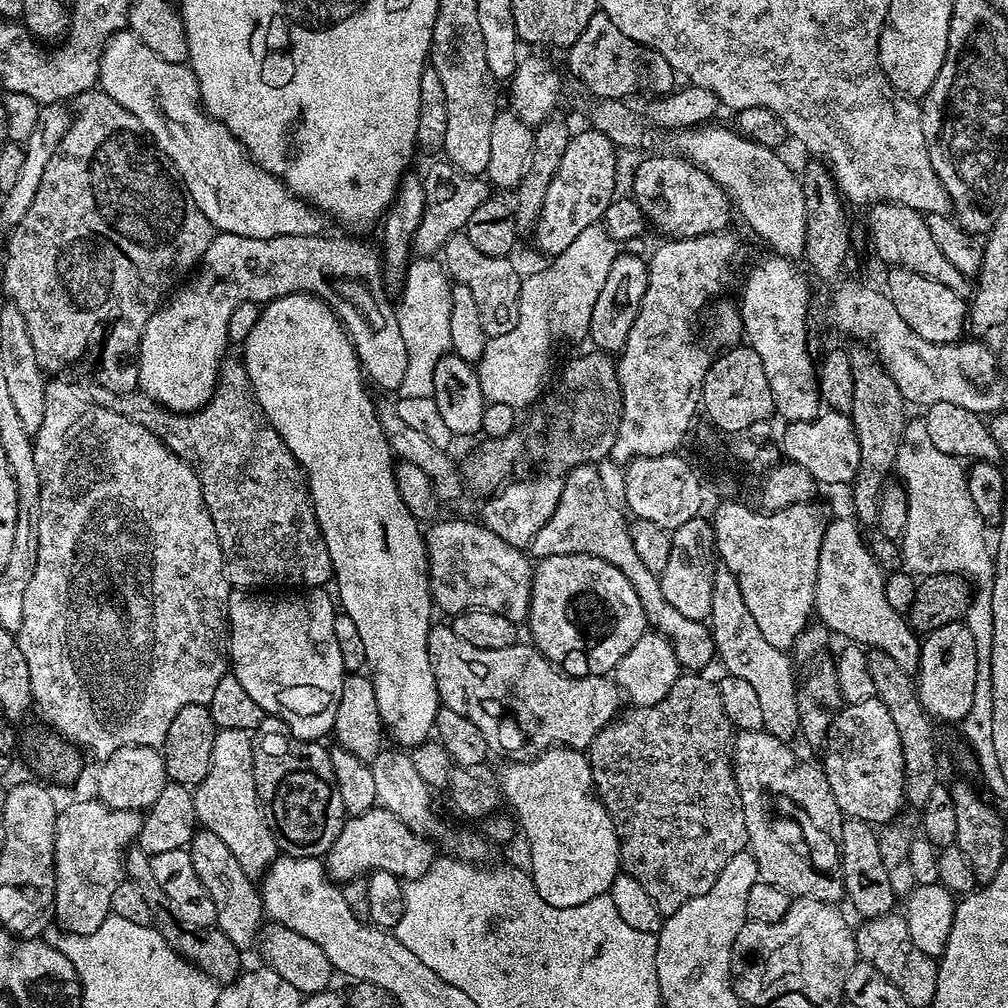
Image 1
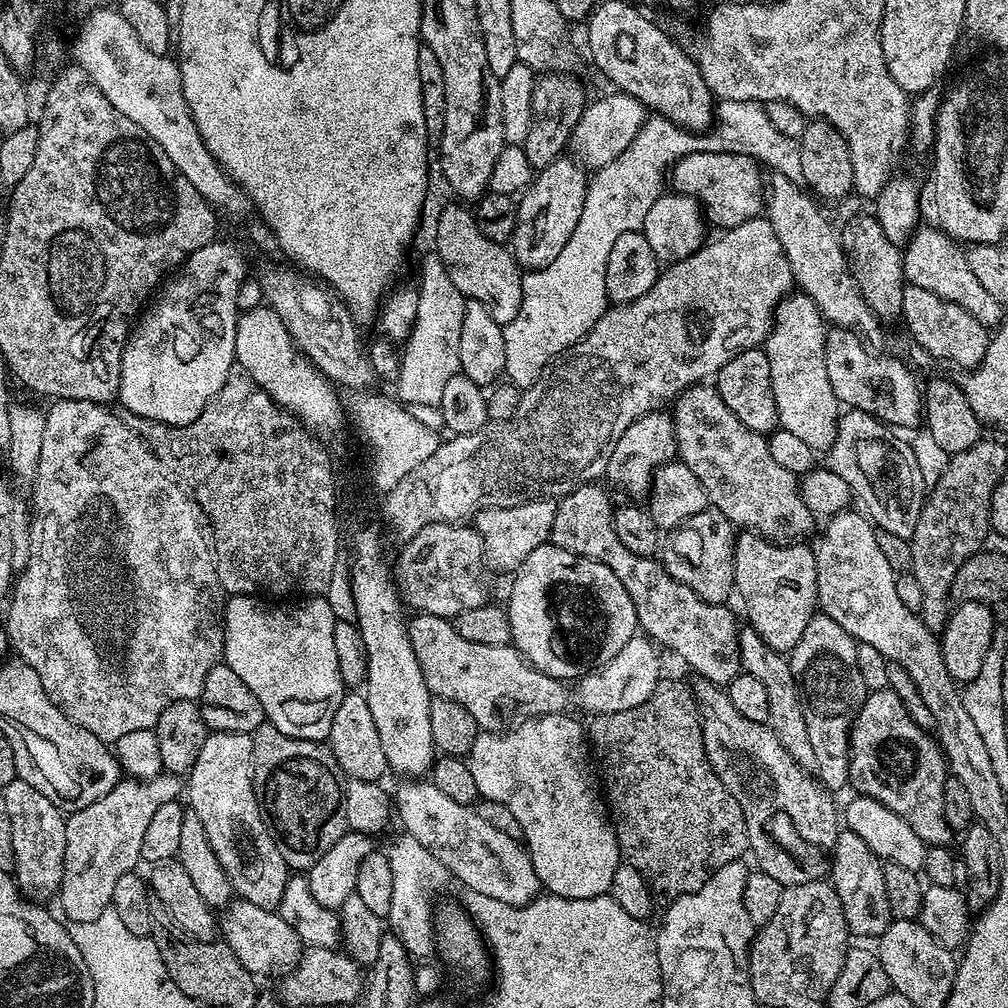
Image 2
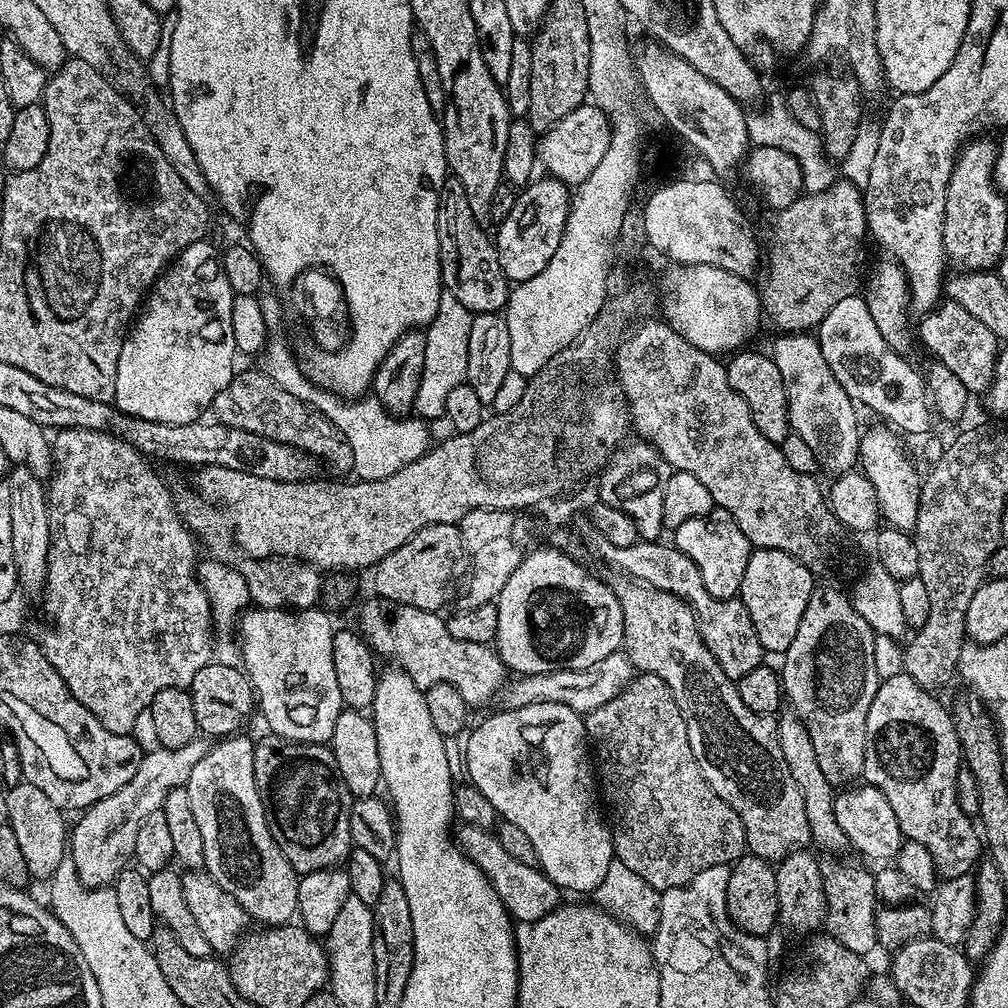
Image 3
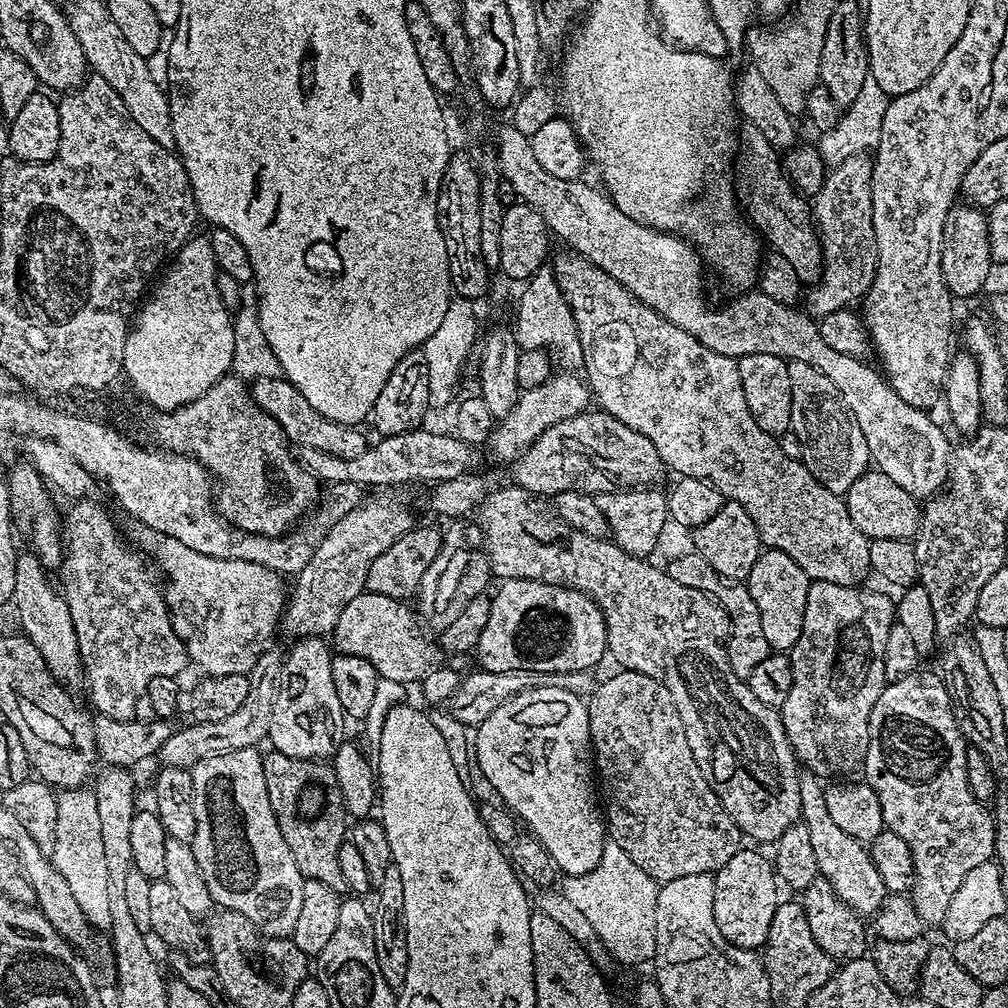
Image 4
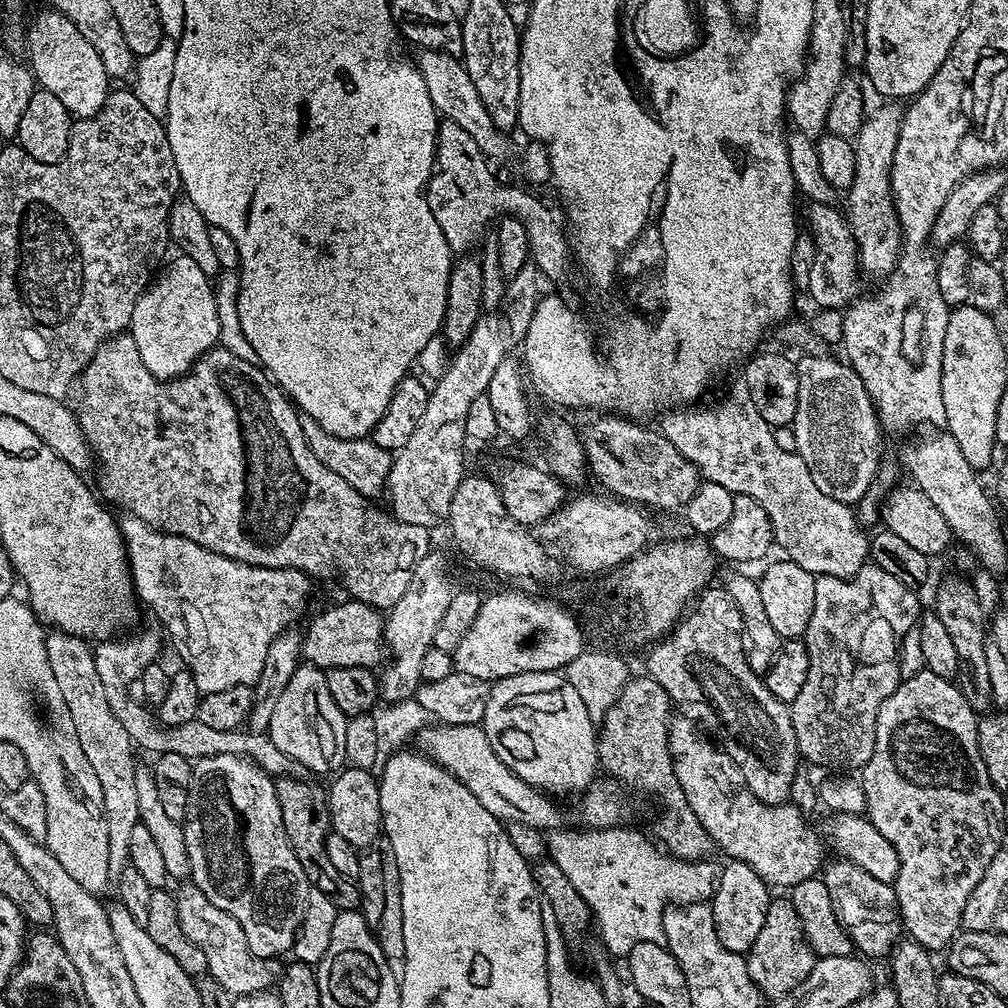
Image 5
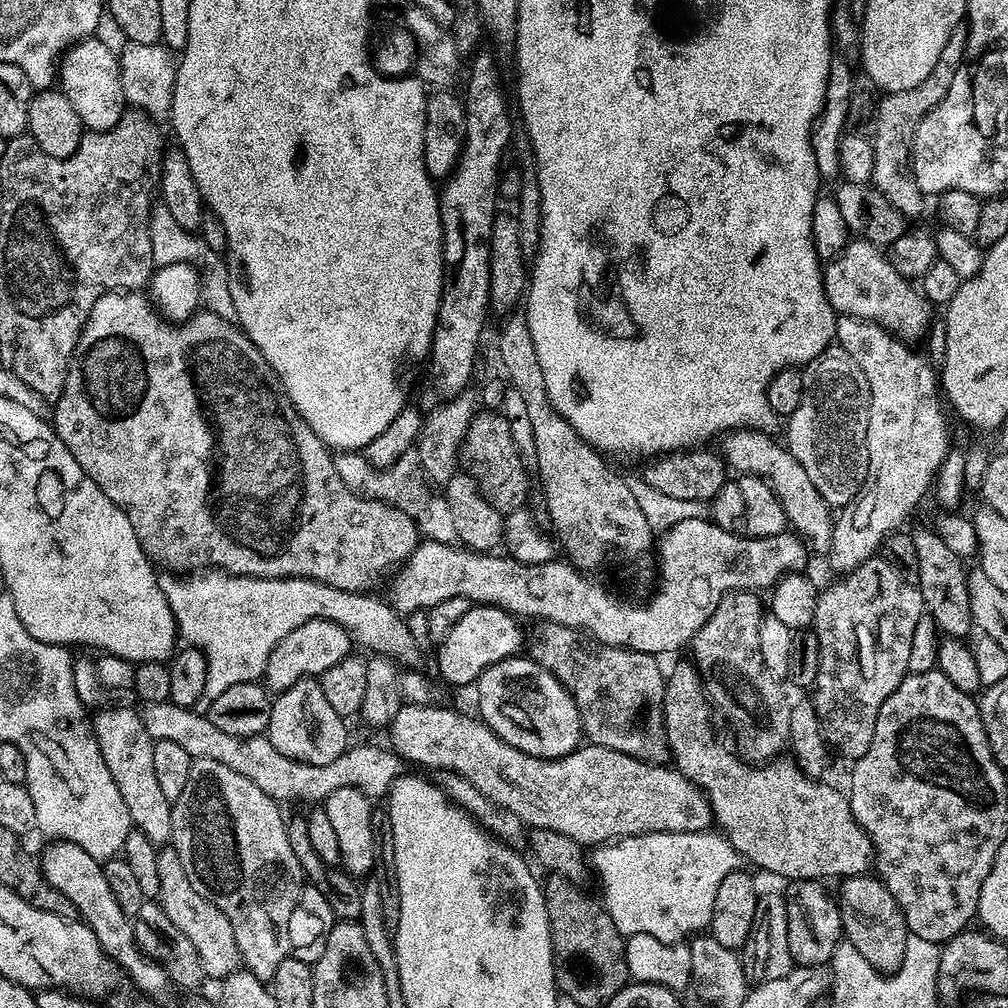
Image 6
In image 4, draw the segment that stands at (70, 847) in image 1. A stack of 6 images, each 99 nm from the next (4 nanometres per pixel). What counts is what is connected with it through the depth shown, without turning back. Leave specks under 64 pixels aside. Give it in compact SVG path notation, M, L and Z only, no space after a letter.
M272 650L262 653L248 676L250 690L246 694L246 699L242 701L242 707L235 714L222 718L222 722L188 722L185 728L177 727L160 748L159 763L164 766L191 769L199 760L263 745L268 740L270 714L274 714L274 702L280 689L281 667L281 653Z

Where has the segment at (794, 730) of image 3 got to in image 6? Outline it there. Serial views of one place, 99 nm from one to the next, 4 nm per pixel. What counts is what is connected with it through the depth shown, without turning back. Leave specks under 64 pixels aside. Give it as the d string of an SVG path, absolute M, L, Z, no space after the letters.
M875 875L850 876L843 881L838 892L840 917L844 927L842 936L874 966L874 970L891 974L902 966L902 958L906 958L906 938L910 935L902 910L886 890L886 886Z

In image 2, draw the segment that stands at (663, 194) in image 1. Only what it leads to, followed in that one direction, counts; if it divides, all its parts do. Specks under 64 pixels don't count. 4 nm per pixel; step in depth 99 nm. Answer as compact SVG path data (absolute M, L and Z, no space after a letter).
M695 152L686 154L670 169L670 184L677 193L699 201L703 215L727 230L761 215L766 208L766 176L754 158L729 152Z

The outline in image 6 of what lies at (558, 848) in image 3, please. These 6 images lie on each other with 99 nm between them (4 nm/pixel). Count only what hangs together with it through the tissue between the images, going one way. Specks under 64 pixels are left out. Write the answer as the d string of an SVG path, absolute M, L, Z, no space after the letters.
M524 654L506 658L497 664L491 664L474 685L474 691L480 695L479 719L483 720L500 740L510 746L543 760L557 760L576 751L582 744L580 715L574 698L567 688L563 688L554 673L547 672L539 662Z

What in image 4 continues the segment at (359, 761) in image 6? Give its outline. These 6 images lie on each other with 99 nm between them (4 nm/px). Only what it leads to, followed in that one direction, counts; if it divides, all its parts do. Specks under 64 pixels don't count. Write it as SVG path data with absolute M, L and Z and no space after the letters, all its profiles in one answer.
M76 502L71 505L72 521L66 524L66 551L62 556L62 595L74 622L74 634L78 634L86 689L92 698L91 707L99 715L123 722L137 715L136 707L145 699L150 678L162 675L179 677L179 672L189 667L190 661L188 651L184 649L172 625L172 613L164 601L164 589L157 573L135 547L124 548L125 537L121 529L120 532L116 529L111 514L102 505L92 503L96 502Z

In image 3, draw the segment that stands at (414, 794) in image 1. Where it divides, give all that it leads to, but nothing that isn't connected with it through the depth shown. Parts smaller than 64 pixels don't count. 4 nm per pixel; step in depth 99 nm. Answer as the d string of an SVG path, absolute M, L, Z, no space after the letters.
M461 825L456 832L456 842L465 856L478 866L506 906L509 915L519 923L537 921L545 914L552 912L561 905L562 890L539 867L522 864L520 860L513 858L501 846L497 835L491 831Z

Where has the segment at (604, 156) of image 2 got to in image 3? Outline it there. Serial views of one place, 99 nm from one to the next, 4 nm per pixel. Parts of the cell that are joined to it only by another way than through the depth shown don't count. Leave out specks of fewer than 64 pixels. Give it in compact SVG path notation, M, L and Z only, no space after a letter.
M585 102L579 108L570 110L566 118L562 118L538 140L538 160L549 177L560 180L563 184L575 186L586 182L590 173L602 162L606 150L610 150L612 141L612 122L607 114L591 102Z

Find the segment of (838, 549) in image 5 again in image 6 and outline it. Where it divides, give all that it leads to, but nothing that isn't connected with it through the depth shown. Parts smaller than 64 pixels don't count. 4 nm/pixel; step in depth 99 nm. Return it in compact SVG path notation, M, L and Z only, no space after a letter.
M751 428L733 430L727 433L723 440L722 459L725 465L740 476L763 476L776 497L780 499L782 510L796 535L806 541L813 553L827 553L832 547L834 512L828 507L822 494L814 490L814 482L810 482L798 458L794 458L794 454L788 451L781 441L779 444L776 441L778 439L766 433L754 432Z

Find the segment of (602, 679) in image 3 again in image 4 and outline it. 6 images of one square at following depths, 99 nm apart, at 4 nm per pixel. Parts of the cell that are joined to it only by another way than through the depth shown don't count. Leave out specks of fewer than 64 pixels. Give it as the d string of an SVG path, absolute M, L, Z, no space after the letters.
M475 670L469 676L461 679L458 690L454 690L452 697L446 701L446 708L452 711L452 716L460 724L472 724L478 726L502 706L514 694L525 692L531 688L542 686L558 686L577 694L588 694L593 691L594 680L588 672L535 672L534 670L506 670L505 672L485 672Z

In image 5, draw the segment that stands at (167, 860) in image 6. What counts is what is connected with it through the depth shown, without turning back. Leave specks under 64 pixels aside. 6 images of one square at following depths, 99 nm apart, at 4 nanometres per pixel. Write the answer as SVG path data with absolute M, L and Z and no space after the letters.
M184 882L175 889L176 905L178 906L178 922L186 938L202 950L208 967L207 975L214 977L218 986L225 988L234 998L248 996L252 992L267 992L273 987L274 972L268 969L269 965L259 960L250 950L246 942L246 934L242 934L242 926L238 926L238 918L226 914L226 910L218 910L202 890L191 882Z

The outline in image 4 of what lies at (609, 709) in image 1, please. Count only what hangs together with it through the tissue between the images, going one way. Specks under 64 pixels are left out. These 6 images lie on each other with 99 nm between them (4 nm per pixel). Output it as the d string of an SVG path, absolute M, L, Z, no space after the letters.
M367 590L360 592L358 598L353 598L346 610L338 614L338 622L330 633L331 647L342 656L366 658L381 681L415 685L441 663L442 653L417 613L413 609L411 612L408 606L405 601L386 598L386 594L374 594Z

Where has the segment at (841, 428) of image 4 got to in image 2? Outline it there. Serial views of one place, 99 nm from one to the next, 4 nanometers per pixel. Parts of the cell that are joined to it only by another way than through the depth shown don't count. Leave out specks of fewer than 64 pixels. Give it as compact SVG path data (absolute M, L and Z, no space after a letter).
M789 294L776 307L772 330L762 347L770 358L770 382L774 386L774 406L778 406L780 428L802 438L817 453L829 451L835 441L842 405L826 374L824 343L826 321L816 303L803 294Z

